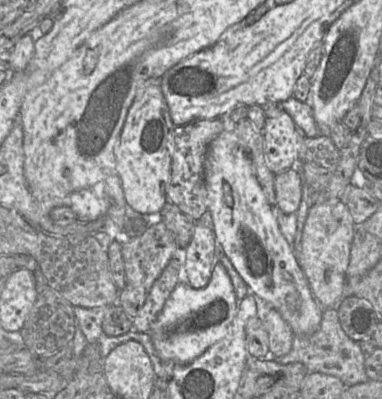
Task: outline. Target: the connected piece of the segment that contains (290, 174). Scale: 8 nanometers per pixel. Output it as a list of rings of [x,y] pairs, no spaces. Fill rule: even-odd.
[[[295,168],[285,170],[274,178],[276,210],[295,213],[302,200],[302,178]]]

